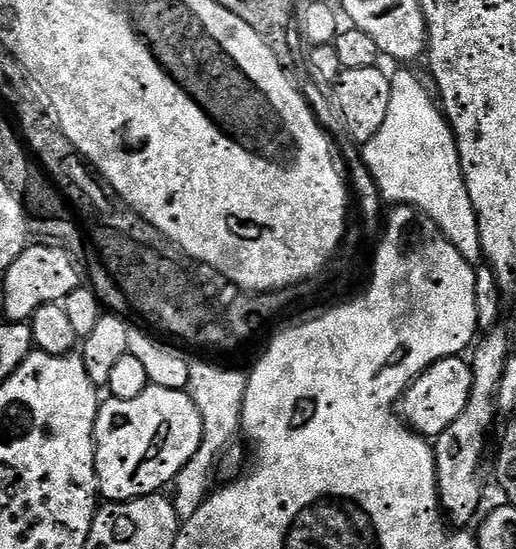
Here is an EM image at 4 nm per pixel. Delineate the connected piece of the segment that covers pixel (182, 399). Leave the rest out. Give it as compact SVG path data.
M150 385L138 393L138 397L105 398L100 404L100 412L96 414L96 481L99 494L107 502L122 503L125 499L141 499L144 495L163 492L164 486L175 480L186 461L198 453L201 442L202 417L187 390L175 391Z

